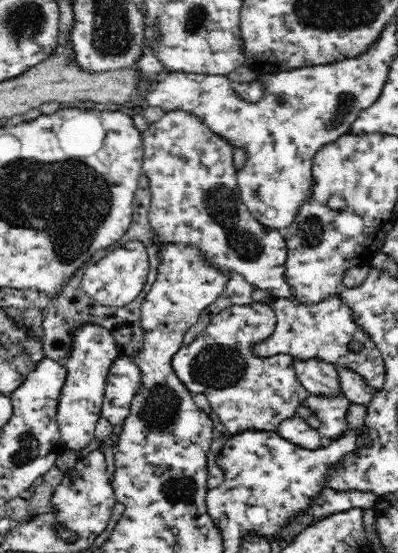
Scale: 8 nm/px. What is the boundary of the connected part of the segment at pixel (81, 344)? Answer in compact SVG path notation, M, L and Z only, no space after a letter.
M84 323L74 332L71 354L62 362L67 367L67 379L57 412L60 435L67 449L78 452L96 439L95 425L101 418L107 378L111 364L118 358L119 352L112 333L100 325Z

